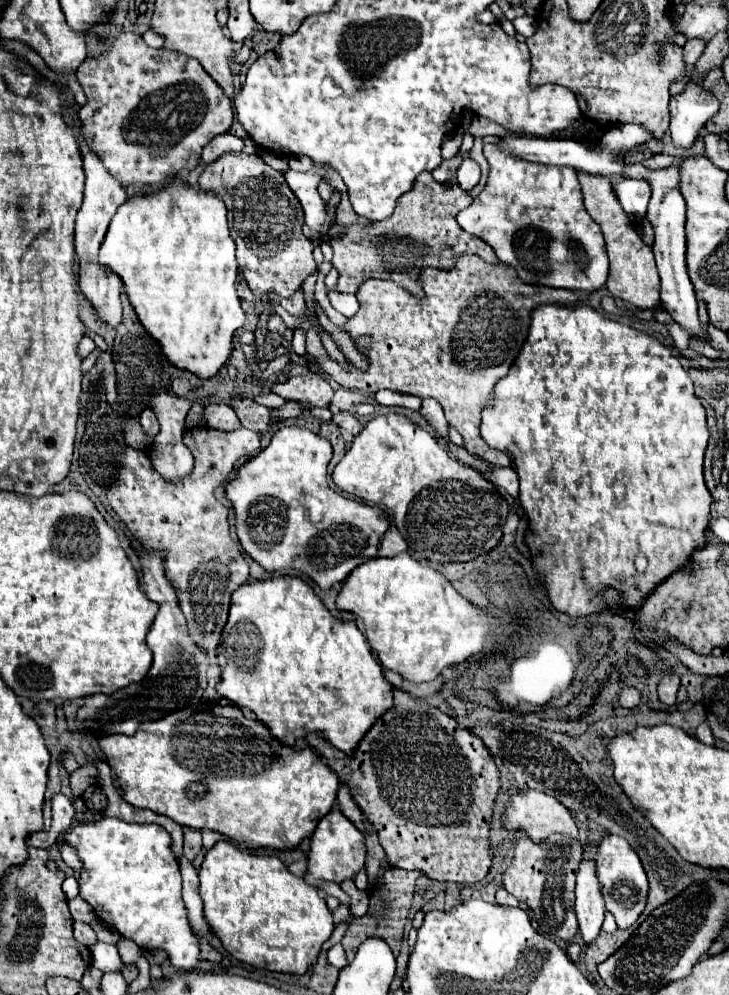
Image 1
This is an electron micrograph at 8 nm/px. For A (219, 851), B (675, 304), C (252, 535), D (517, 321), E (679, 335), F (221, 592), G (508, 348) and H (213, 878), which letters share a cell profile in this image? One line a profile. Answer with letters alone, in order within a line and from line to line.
A H
B
C
D G
E
F

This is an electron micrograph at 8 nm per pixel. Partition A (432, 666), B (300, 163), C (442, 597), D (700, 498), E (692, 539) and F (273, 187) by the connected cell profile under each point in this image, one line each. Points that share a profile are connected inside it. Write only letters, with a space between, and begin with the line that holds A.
A C
B
D E
F

